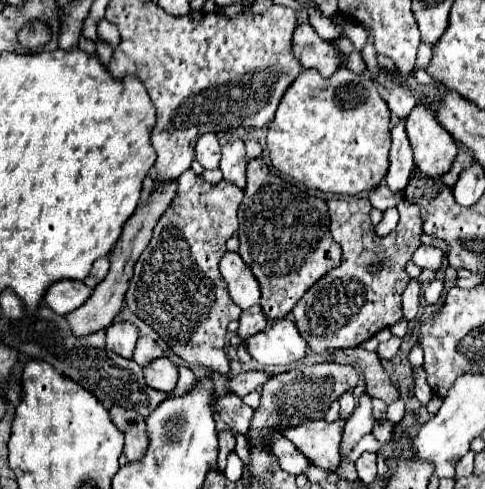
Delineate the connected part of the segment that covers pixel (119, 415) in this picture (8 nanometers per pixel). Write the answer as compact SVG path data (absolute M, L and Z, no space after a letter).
M113 405L109 409L111 421L115 423L117 429L121 429L121 433L125 435L125 455L129 461L141 459L141 455L145 453L147 447L147 435L145 435L145 419L141 415L137 415L137 411L129 411L123 409L119 405Z

